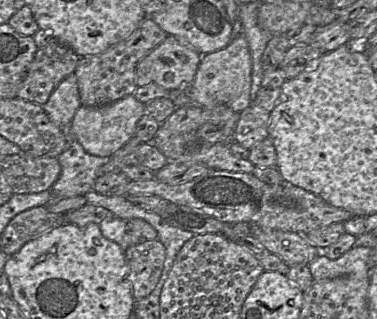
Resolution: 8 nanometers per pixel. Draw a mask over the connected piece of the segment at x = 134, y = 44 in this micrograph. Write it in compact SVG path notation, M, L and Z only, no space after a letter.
M146 18L125 40L110 46L105 51L80 57L74 74L77 77L82 106L103 106L133 95L136 88L138 62L162 43L168 36L151 18Z

